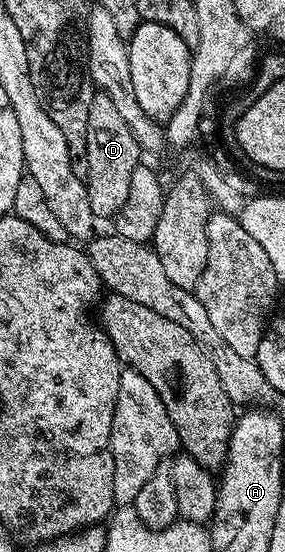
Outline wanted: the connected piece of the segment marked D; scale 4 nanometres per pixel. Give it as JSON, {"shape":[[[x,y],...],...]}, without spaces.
{"shape":[[[95,92],[92,107],[88,107],[88,175],[85,185],[88,200],[92,205],[95,218],[112,219],[124,207],[124,199],[128,199],[128,191],[132,184],[132,171],[140,164],[140,150],[136,143],[136,135],[132,135],[132,127],[124,121],[120,111],[116,111],[109,93]]]}

